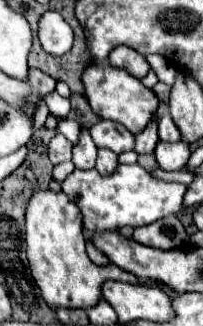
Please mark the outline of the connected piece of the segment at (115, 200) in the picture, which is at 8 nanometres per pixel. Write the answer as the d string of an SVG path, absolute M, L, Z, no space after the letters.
M119 165L113 175L103 177L97 169L79 171L75 169L63 183L61 191L81 209L83 227L87 233L93 231L117 231L123 225L141 227L149 225L157 219L167 215L177 215L181 211L181 201L185 195L185 185L181 183L167 183L163 179L153 177L143 167L135 165Z

